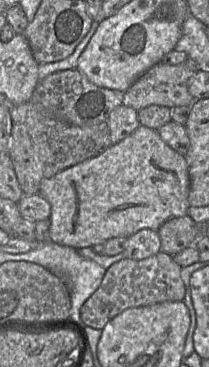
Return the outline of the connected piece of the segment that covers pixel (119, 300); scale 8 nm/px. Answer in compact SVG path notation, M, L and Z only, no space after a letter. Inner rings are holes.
M163 251L142 260L124 258L115 262L106 269L99 287L82 304L80 317L87 326L102 330L109 320L128 308L183 301L185 285L181 269L173 256Z

